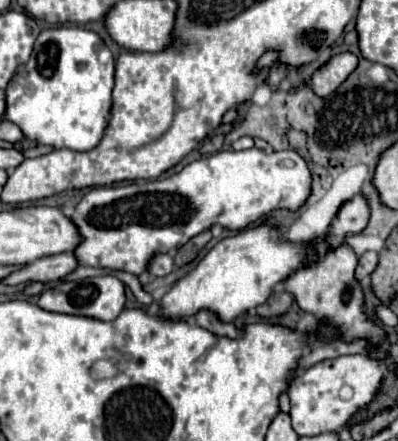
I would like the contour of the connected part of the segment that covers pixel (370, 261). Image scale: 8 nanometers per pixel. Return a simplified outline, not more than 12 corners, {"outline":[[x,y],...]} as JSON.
{"outline":[[368,251],[360,255],[356,267],[356,279],[376,269],[378,253]]}

